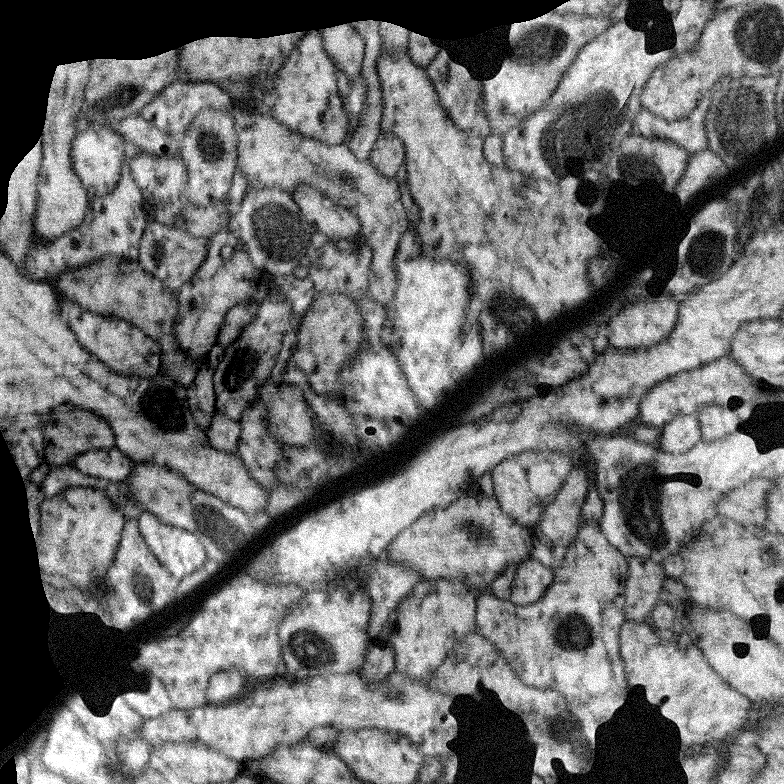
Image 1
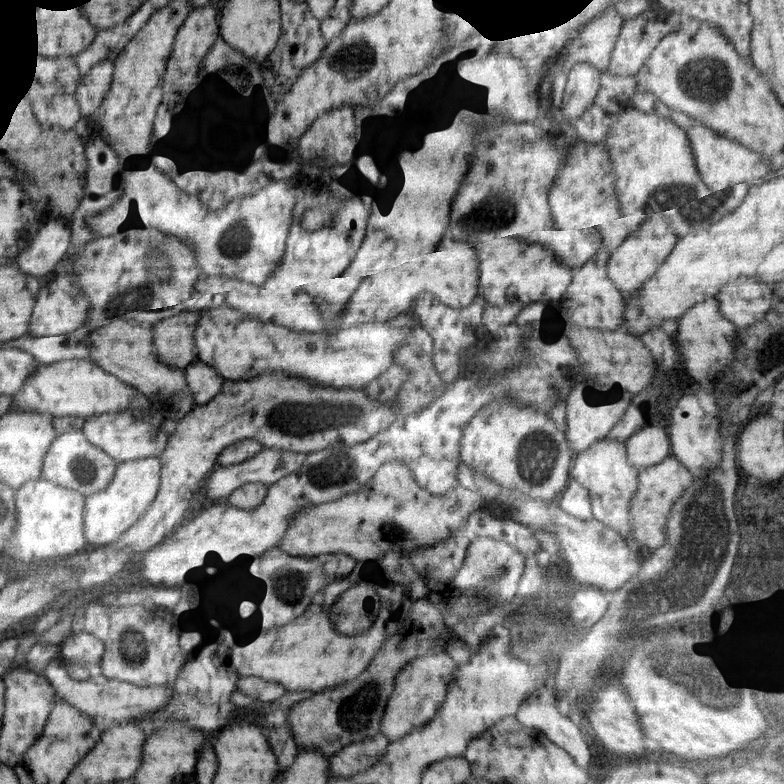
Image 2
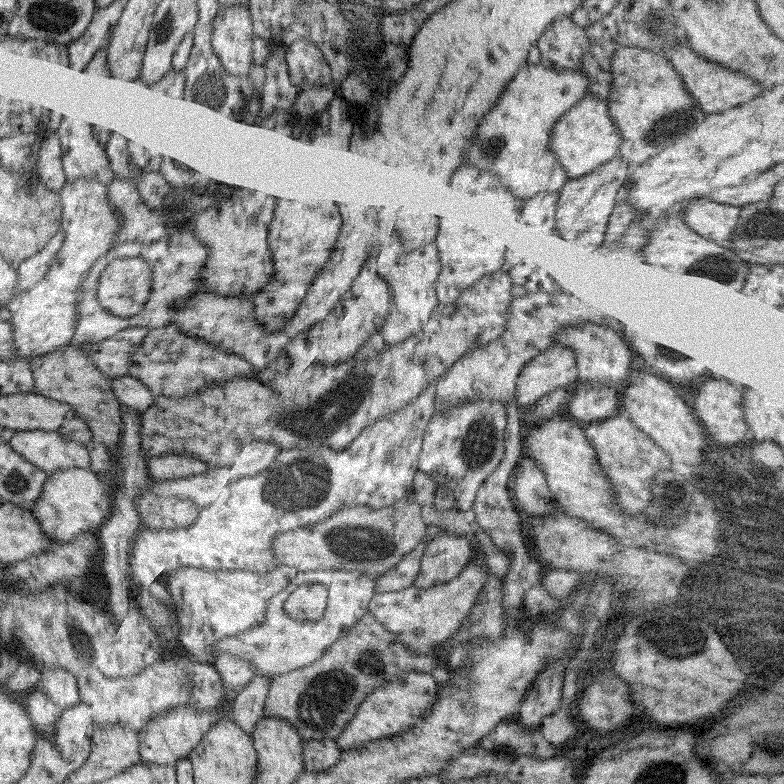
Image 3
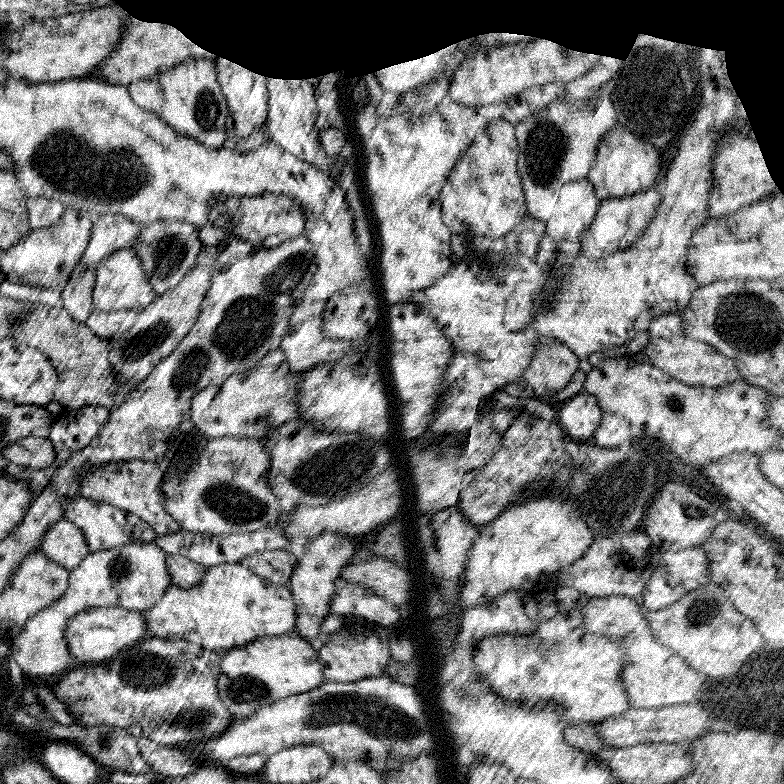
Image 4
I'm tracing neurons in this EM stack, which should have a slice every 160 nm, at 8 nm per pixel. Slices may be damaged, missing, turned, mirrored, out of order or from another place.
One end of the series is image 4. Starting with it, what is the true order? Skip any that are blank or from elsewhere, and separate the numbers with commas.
4, 1, 3, 2

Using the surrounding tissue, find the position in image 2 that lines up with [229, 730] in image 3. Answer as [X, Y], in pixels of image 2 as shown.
[265, 735]

